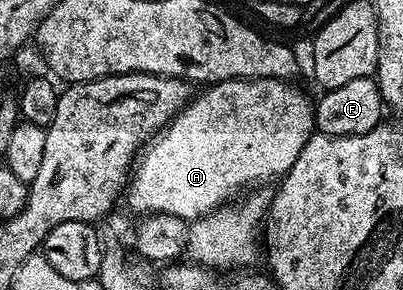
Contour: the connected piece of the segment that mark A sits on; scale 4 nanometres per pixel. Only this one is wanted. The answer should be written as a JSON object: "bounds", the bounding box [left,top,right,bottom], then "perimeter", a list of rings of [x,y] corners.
{"bounds":[126,78,316,222],"perimeter":[[[274,78],[222,80],[205,87],[208,89],[201,96],[193,95],[167,128],[149,140],[139,153],[126,189],[129,206],[139,214],[161,212],[191,222],[235,201],[245,190],[264,186],[260,184],[275,176],[287,177],[290,166],[302,154],[302,146],[316,132],[313,101],[292,86]]]}

